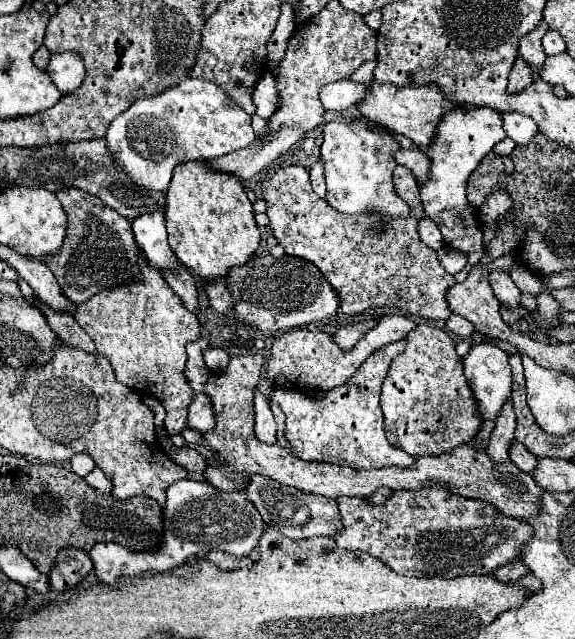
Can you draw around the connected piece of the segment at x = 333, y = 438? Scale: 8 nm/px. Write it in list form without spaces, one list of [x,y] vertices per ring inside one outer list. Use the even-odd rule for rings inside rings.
[[[395,341],[387,347],[381,347],[373,355],[367,357],[367,361],[357,369],[357,373],[345,383],[335,389],[325,391],[321,399],[309,399],[301,391],[289,389],[273,389],[271,401],[279,403],[283,413],[287,415],[285,421],[285,439],[289,441],[293,453],[305,461],[323,461],[323,463],[335,463],[335,465],[349,465],[353,469],[381,469],[381,467],[411,467],[415,457],[407,455],[405,451],[393,447],[387,443],[385,431],[383,431],[383,413],[379,413],[379,395],[381,395],[381,383],[387,375],[387,369],[391,361],[403,353],[407,341]]]

